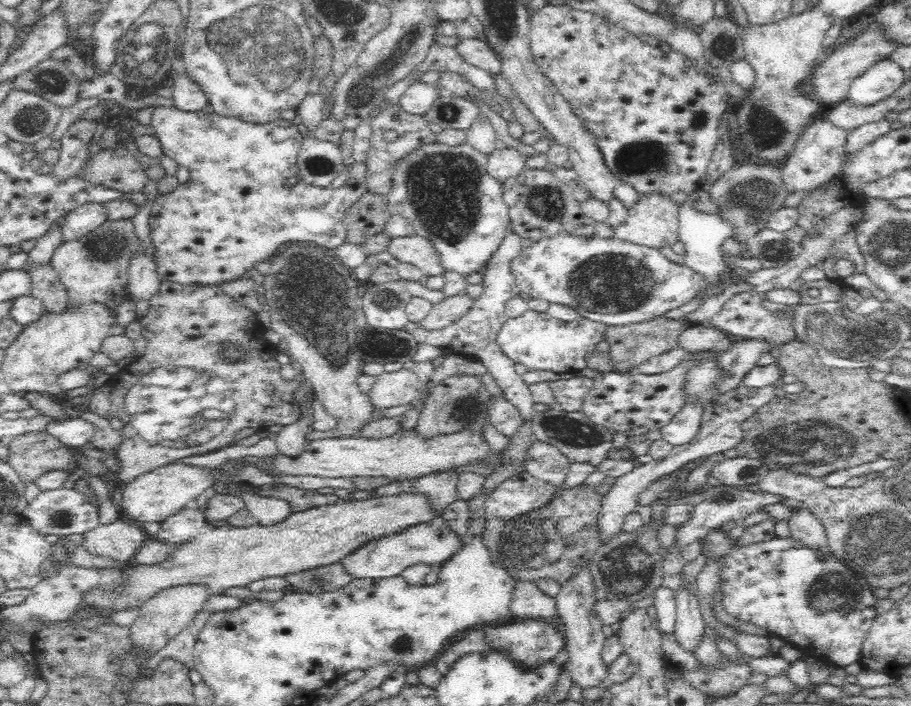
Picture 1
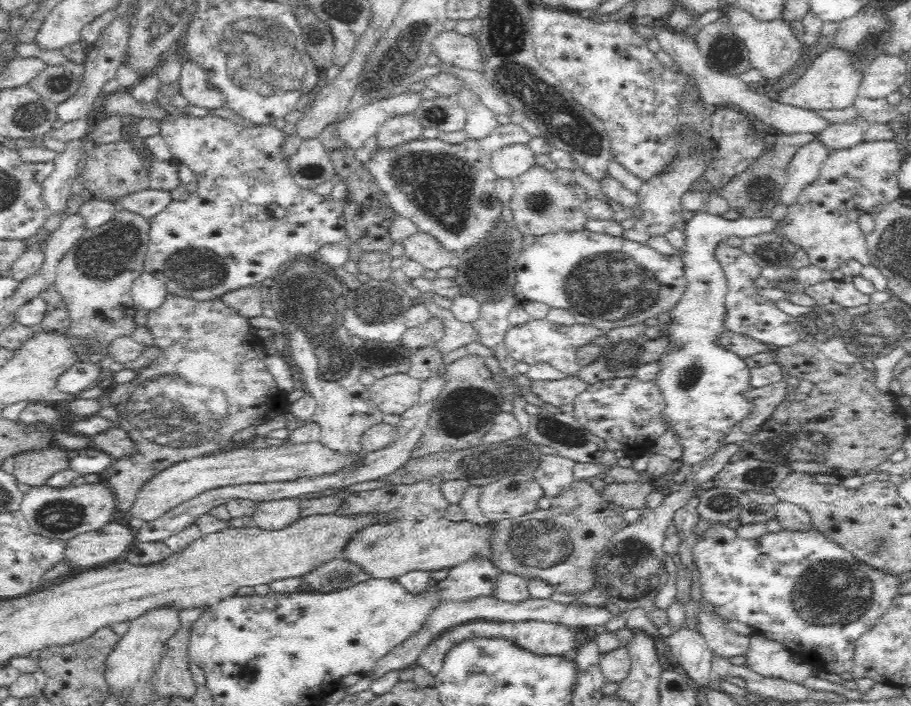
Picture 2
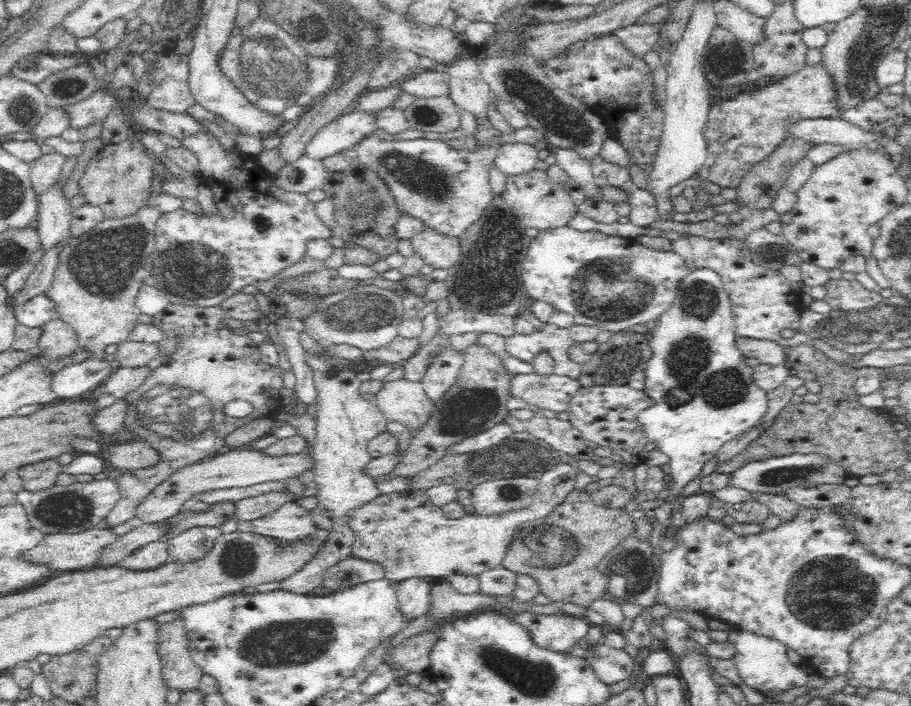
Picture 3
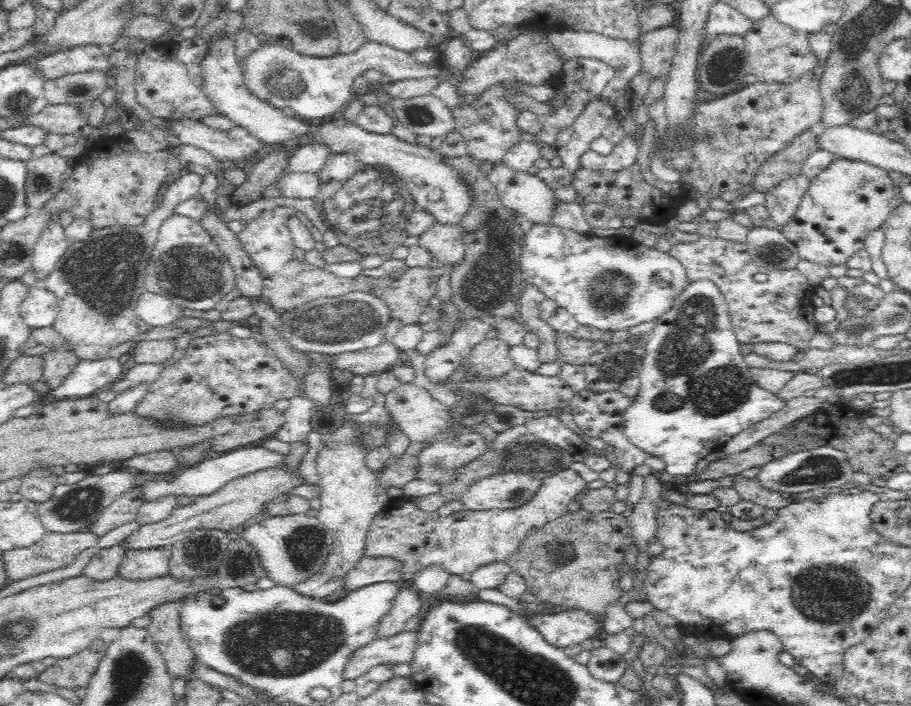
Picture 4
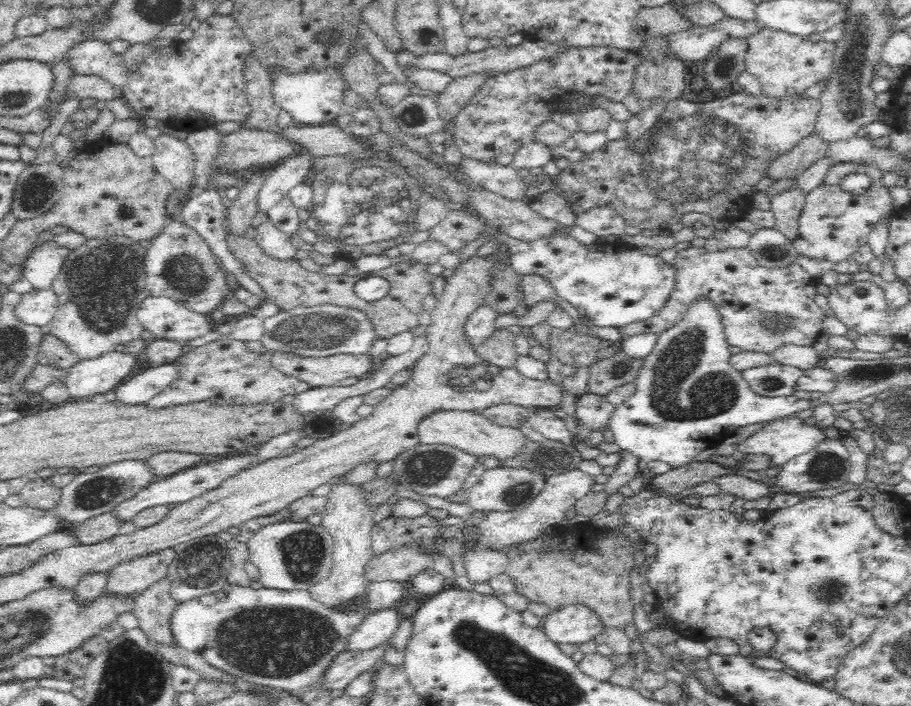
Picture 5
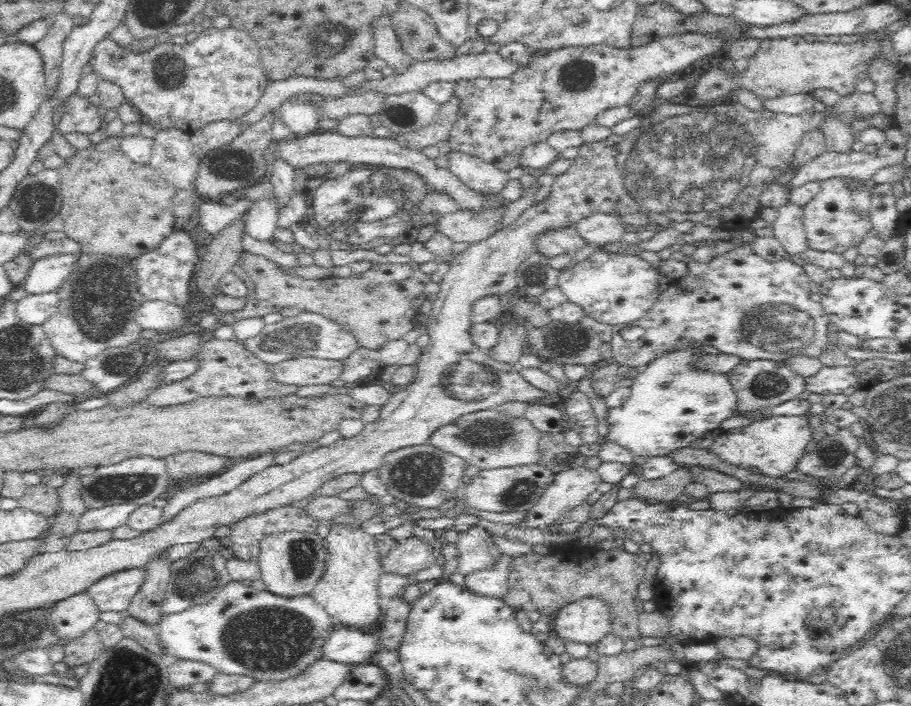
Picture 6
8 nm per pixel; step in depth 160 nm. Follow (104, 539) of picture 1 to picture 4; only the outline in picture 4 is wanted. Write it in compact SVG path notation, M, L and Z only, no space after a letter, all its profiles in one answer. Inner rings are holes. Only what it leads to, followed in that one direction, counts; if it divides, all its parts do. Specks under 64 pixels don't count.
M88 531L70 533L50 532L30 546L14 548L4 552L2 554L3 570L6 571L9 582L17 582L23 578L38 576L42 572L69 566L75 560L76 554L81 550L86 550L86 548L93 550L96 542L98 542L98 537Z

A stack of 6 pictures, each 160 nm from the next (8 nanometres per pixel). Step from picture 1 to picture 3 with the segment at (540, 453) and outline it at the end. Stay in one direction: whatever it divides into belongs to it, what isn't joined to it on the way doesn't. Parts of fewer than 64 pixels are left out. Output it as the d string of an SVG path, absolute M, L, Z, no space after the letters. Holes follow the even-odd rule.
M559 463L539 479L532 503L518 512L500 515L468 513L463 518L448 518L441 508L433 506L426 490L404 490L382 495L350 514L350 529L356 532L350 556L381 564L385 577L402 582L414 577L449 578L454 574L478 576L500 567L511 542L526 522L544 519L574 491L578 470L569 463Z

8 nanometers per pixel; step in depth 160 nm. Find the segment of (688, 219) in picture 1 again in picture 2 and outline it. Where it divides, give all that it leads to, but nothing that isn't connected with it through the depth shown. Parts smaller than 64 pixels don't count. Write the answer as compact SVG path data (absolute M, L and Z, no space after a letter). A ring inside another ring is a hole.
M706 210L684 224L685 246L679 253L683 258L687 284L676 306L667 312L670 322L663 330L668 348L656 360L660 370L654 378L665 406L660 412L660 421L666 425L666 430L674 433L683 451L679 459L682 466L674 474L670 484L672 488L681 487L696 464L725 448L724 438L728 438L733 426L755 409L746 395L752 388L750 368L744 363L744 358L720 346L719 336L726 331L727 278L716 261L714 248L729 236L745 239L766 234L772 232L777 224L768 216L742 216L731 220L728 216L710 215Z

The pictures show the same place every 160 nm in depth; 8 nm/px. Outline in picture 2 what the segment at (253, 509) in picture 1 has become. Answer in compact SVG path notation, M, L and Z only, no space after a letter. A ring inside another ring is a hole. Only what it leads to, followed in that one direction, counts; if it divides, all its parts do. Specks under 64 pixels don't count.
M288 498L260 503L253 516L257 528L276 531L296 524L302 519L300 501L300 498Z

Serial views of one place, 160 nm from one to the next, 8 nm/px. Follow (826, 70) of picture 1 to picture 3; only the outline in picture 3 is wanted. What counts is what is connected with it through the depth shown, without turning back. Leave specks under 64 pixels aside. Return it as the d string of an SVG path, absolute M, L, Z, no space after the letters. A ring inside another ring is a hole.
M821 63L817 65L806 65L802 70L776 79L776 82L766 81L768 86L756 88L756 92L738 94L732 100L718 102L711 106L707 122L702 130L707 146L707 158L696 175L700 180L708 180L712 184L718 184L720 188L737 188L745 174L751 171L754 165L763 161L776 151L789 137L789 128L796 126L804 120L818 120L818 118L839 117L836 91L832 85L832 79L828 71Z

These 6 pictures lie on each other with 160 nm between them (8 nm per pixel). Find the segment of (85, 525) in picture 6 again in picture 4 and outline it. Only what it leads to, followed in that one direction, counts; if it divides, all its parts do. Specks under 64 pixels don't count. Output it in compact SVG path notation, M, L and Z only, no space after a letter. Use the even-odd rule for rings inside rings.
M260 444L240 447L239 449L232 450L230 452L222 453L218 458L212 458L212 460L204 460L198 465L182 469L181 471L174 473L173 480L147 480L140 483L139 492L143 497L144 502L156 502L160 498L166 498L166 496L177 497L189 497L190 499L197 499L198 497L208 496L216 493L220 488L224 487L228 482L235 480L243 475L248 475L258 470L263 470L269 467L281 466L284 462L284 457L276 452L270 452L266 450Z

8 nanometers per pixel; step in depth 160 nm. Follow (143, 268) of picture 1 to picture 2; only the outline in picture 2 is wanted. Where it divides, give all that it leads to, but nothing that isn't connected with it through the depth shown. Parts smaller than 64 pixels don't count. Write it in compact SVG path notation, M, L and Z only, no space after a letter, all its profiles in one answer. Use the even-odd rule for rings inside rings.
M143 271L131 286L135 306L142 310L151 311L162 306L167 294L168 291L164 284L146 271Z

